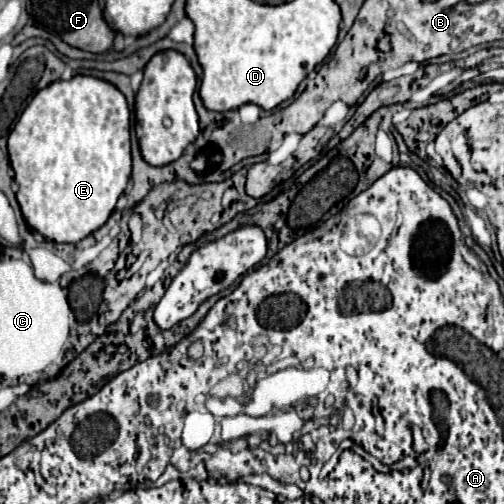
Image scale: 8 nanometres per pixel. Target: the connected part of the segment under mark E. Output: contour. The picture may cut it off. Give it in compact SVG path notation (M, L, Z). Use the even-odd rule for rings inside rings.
M86 74L70 80L56 80L50 88L42 88L28 108L22 112L8 138L10 164L18 182L20 210L34 230L54 242L76 244L84 236L96 232L112 214L120 194L124 192L130 172L130 110L124 94L110 82Z

